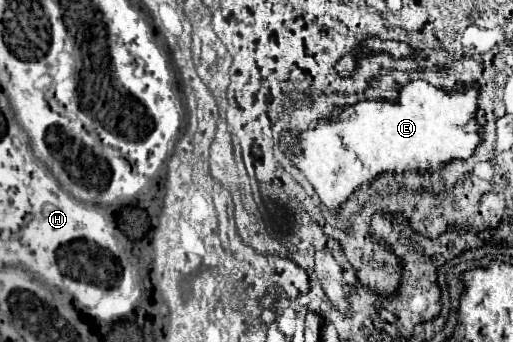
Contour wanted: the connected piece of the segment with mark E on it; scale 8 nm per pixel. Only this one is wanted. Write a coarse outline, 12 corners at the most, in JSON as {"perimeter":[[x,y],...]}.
{"perimeter":[[479,86],[335,106],[281,150],[323,206],[481,144]]}

